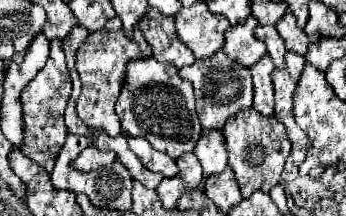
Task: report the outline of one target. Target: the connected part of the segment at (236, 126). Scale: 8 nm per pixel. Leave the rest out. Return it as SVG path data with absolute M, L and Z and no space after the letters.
M250 107L240 111L238 117L226 121L222 135L226 139L226 147L230 153L228 165L236 175L242 197L248 199L254 191L268 193L278 183L290 153L290 141L286 137L284 125L276 117L264 117Z

